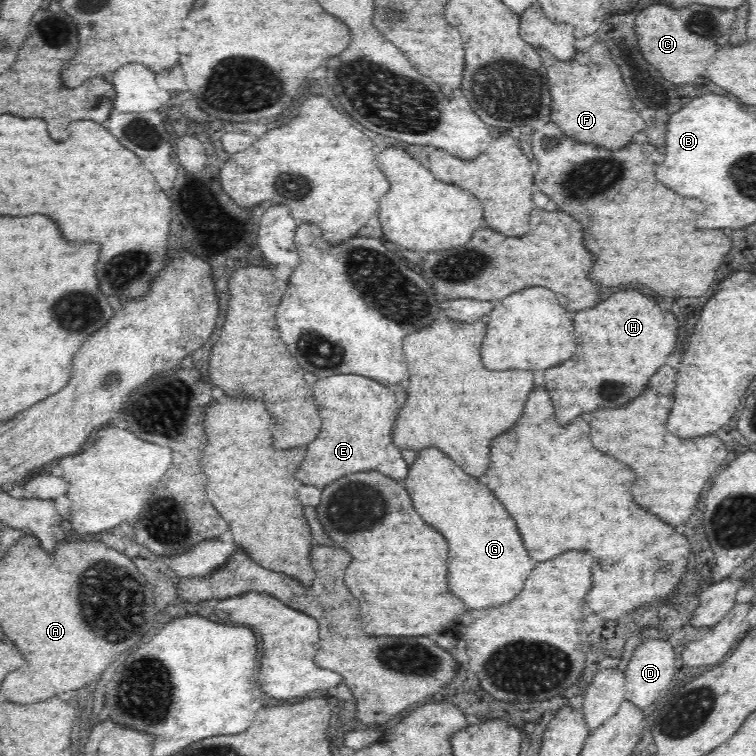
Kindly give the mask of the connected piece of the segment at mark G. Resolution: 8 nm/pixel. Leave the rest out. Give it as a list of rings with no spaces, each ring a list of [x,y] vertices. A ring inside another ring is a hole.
[[[438,448],[420,449],[416,460],[409,467],[409,474],[402,484],[410,493],[414,508],[428,524],[440,530],[450,544],[448,586],[452,594],[462,598],[468,610],[500,606],[516,598],[516,594],[524,588],[528,574],[532,572],[532,568],[538,566],[538,562],[530,558],[520,538],[520,532],[516,528],[516,522],[510,520],[510,514],[502,506],[502,502],[482,482],[468,476],[444,451]]]

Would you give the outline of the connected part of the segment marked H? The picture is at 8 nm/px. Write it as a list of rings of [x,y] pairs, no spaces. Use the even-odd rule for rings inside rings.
[[[640,290],[616,292],[594,308],[578,312],[574,328],[582,340],[574,356],[546,370],[546,388],[554,400],[556,422],[562,426],[584,412],[624,406],[640,396],[650,376],[664,366],[664,360],[672,354],[678,336],[676,316],[664,312]]]

